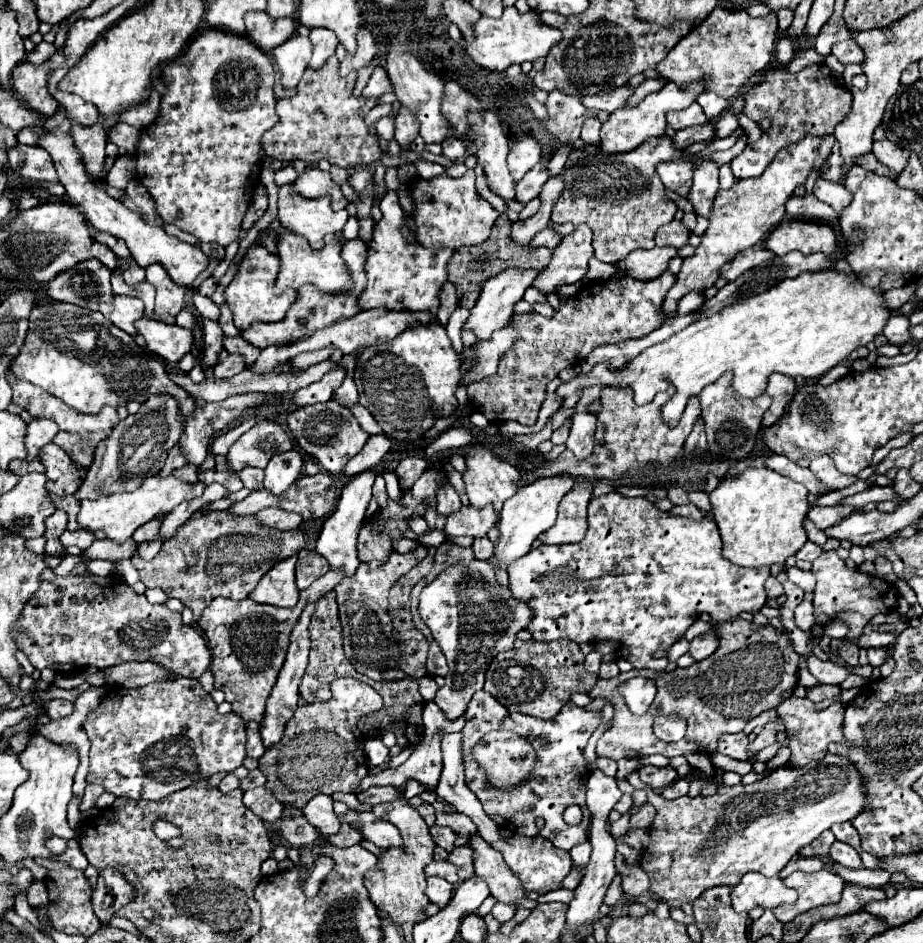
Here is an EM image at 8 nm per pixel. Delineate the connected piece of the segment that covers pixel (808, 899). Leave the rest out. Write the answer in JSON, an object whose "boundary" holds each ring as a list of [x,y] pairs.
{"boundary":[[[820,870],[812,874],[792,872],[786,878],[786,884],[798,890],[798,900],[794,904],[782,904],[774,910],[776,918],[784,924],[790,922],[794,916],[808,912],[816,906],[838,902],[846,882],[832,870]]]}

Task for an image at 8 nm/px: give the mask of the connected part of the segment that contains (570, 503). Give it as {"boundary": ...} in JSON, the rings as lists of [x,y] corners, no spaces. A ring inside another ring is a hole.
{"boundary":[[[582,484],[570,490],[558,504],[558,518],[540,540],[542,544],[578,544],[586,536],[586,508],[592,498],[592,486]]]}

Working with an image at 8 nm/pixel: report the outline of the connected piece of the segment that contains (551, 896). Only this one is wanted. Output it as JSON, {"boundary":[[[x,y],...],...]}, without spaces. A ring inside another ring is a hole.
{"boundary":[[[560,888],[555,891],[548,892],[544,895],[540,895],[537,902],[540,904],[550,903],[550,902],[561,902],[569,903],[574,897],[574,891],[566,890]]]}

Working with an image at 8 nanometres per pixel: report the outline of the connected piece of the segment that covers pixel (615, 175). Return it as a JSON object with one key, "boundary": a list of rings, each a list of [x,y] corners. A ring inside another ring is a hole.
{"boundary":[[[734,134],[722,140],[714,140],[700,154],[690,156],[686,150],[676,150],[668,136],[650,138],[638,150],[630,154],[616,154],[614,158],[602,158],[596,154],[594,158],[586,158],[586,162],[578,162],[572,166],[566,178],[566,190],[560,194],[552,210],[554,224],[588,224],[594,232],[594,254],[598,260],[614,264],[622,260],[630,250],[636,248],[654,248],[656,230],[674,220],[676,204],[666,198],[664,186],[656,174],[656,164],[674,160],[674,158],[702,158],[702,154],[710,154],[710,150],[728,150],[734,144]]]}

